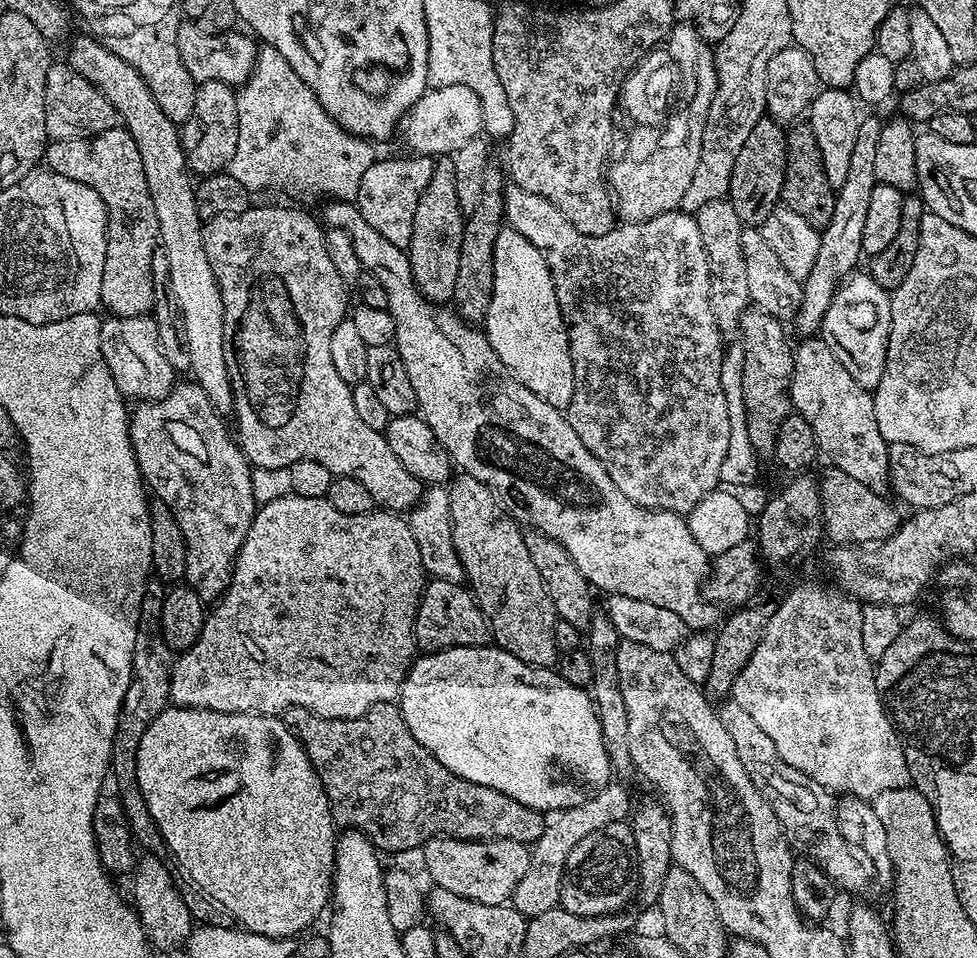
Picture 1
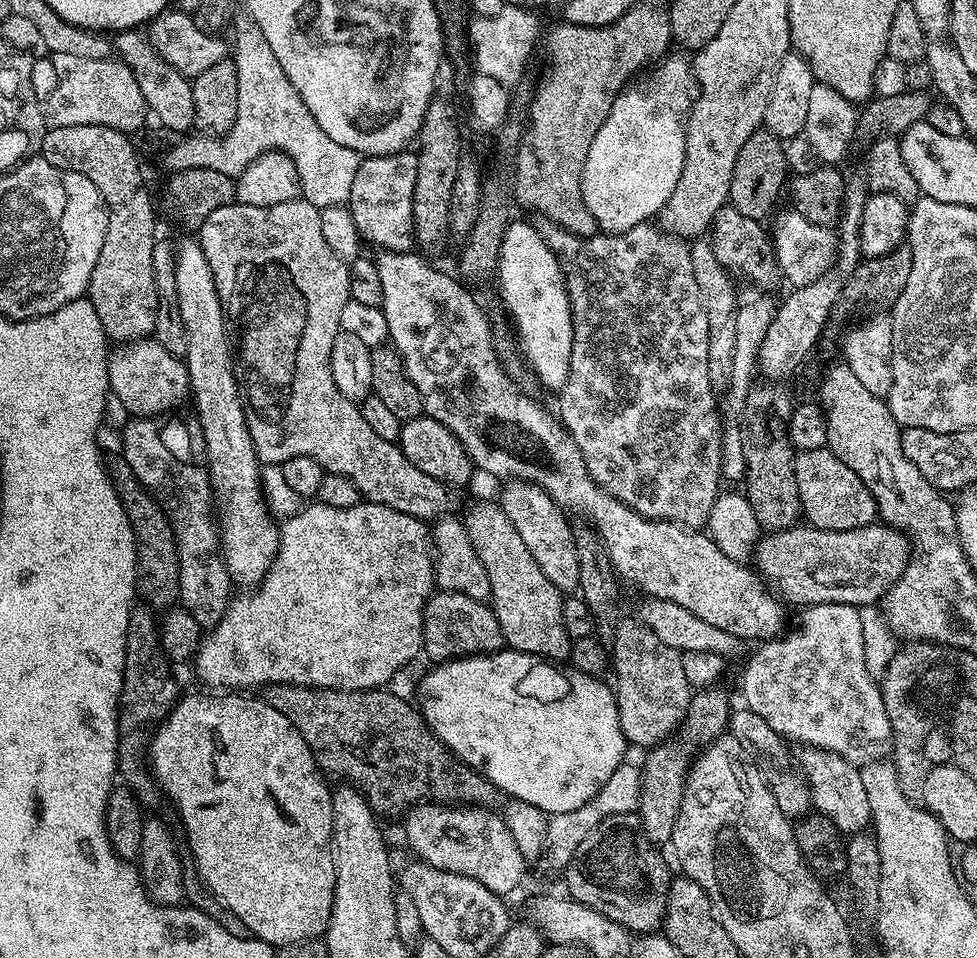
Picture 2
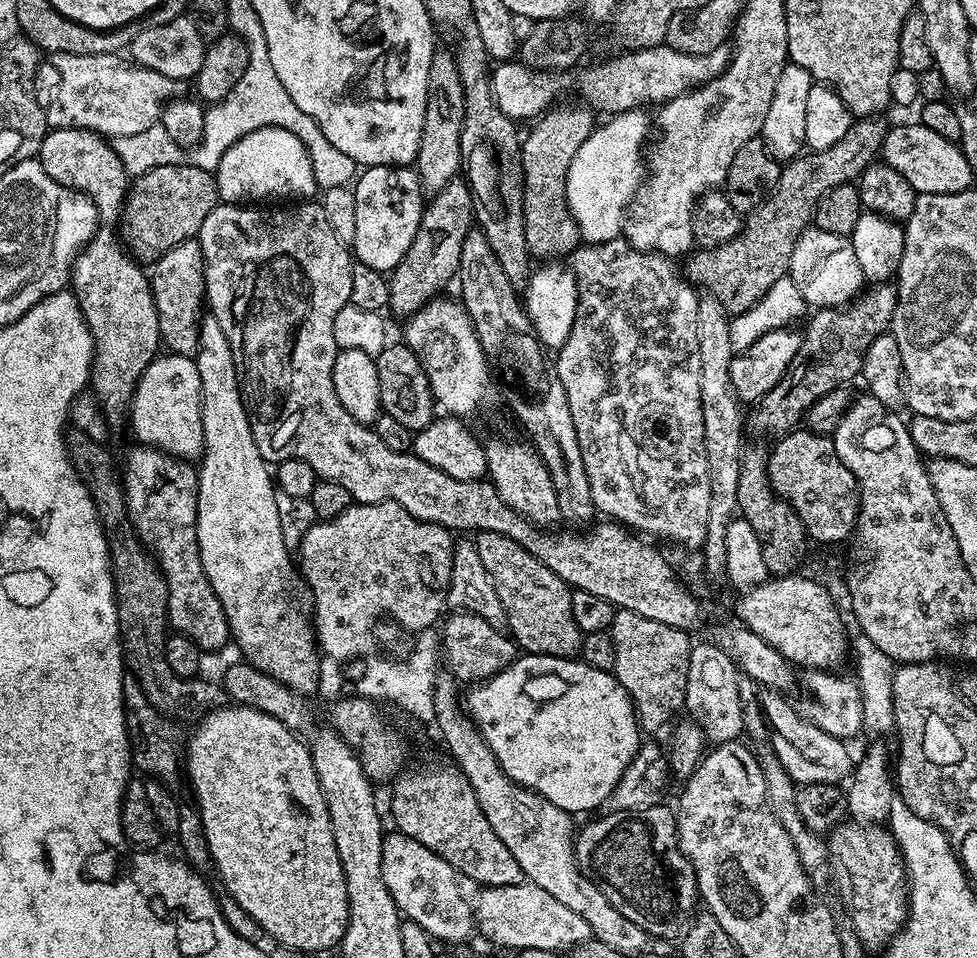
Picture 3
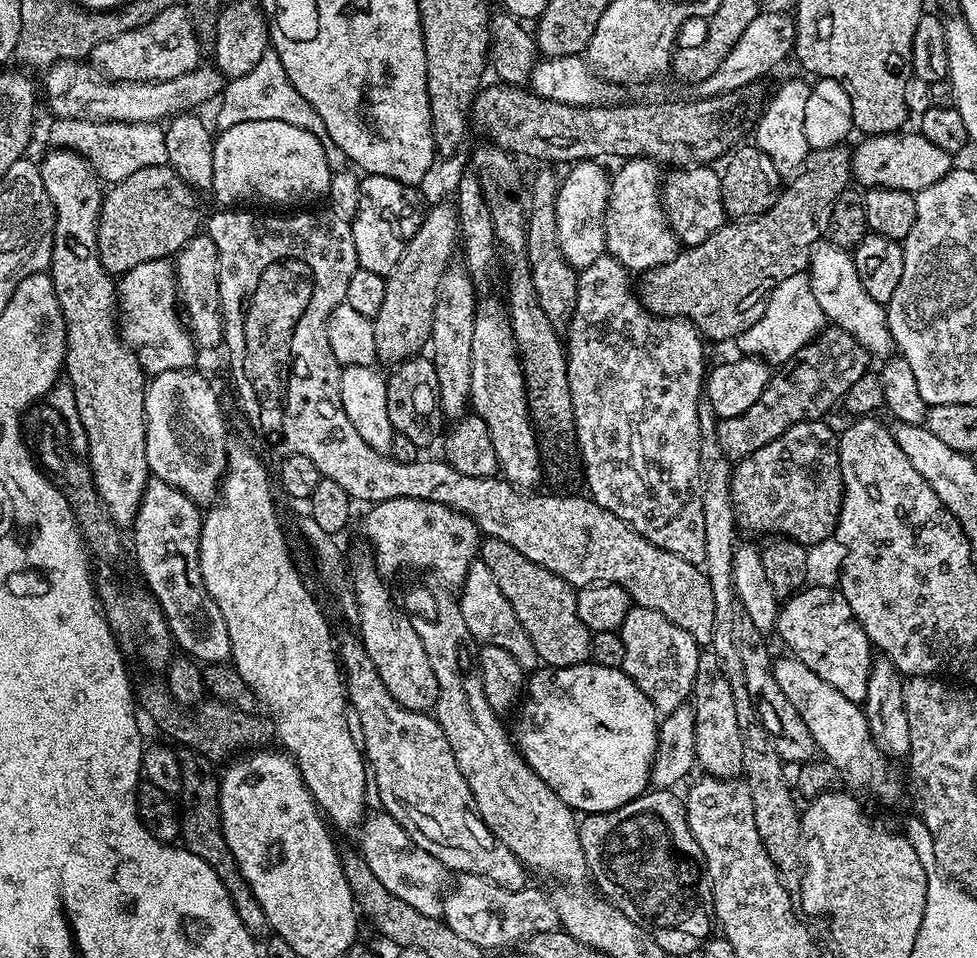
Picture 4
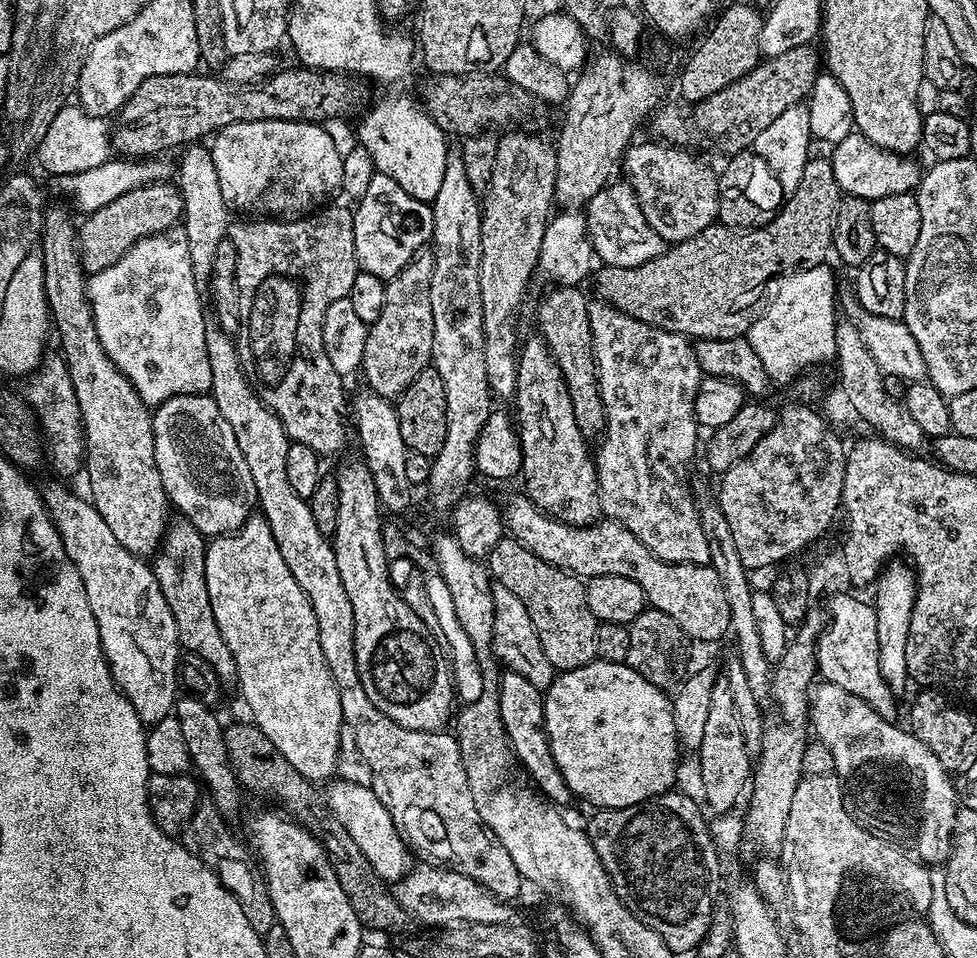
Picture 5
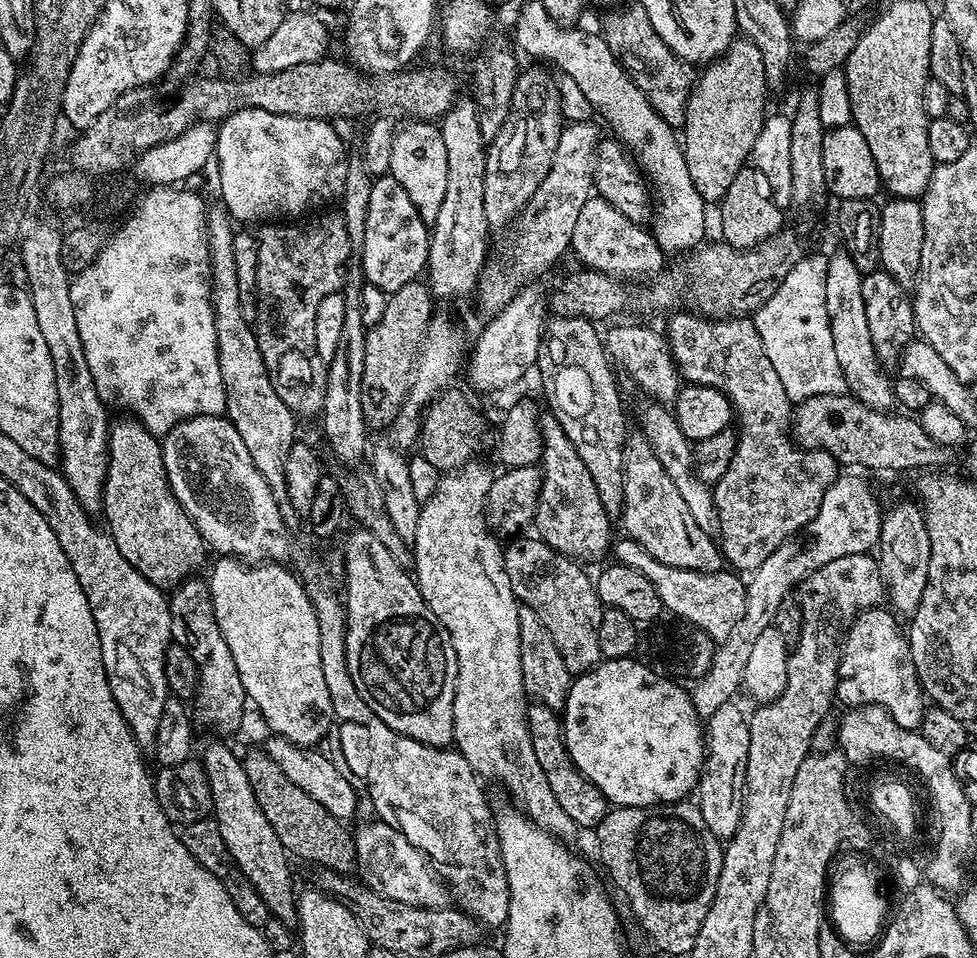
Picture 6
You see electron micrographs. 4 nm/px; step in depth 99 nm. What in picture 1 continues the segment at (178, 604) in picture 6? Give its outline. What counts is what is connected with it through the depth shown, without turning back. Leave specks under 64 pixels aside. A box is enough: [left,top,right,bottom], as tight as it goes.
[128,382,258,606]

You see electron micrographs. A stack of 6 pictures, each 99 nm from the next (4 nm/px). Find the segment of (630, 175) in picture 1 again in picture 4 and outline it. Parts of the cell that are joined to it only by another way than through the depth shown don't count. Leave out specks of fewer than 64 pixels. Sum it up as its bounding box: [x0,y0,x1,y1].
[556,160,610,269]

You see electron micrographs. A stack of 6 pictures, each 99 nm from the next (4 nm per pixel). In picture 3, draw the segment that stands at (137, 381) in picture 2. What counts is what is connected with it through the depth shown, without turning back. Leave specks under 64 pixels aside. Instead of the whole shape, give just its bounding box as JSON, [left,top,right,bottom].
[130,354,204,462]

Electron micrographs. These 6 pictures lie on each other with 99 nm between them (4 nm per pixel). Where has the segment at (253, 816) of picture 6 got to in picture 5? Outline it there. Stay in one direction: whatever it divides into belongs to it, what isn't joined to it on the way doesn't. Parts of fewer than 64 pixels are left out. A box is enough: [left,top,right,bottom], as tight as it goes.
[174,695,242,818]

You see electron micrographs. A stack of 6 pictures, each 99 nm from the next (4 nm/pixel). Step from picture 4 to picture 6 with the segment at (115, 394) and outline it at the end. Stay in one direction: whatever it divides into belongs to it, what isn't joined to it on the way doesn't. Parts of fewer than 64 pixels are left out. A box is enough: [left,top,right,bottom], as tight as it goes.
[102,418,206,590]

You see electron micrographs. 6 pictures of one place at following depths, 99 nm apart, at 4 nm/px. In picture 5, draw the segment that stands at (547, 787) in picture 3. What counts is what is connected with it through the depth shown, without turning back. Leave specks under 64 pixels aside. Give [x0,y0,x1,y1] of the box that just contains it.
[544,659,682,809]

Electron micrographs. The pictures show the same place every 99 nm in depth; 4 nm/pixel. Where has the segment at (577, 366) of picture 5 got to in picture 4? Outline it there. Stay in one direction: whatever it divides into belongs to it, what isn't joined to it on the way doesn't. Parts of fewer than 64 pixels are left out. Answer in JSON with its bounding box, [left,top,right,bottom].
[526,166,577,326]

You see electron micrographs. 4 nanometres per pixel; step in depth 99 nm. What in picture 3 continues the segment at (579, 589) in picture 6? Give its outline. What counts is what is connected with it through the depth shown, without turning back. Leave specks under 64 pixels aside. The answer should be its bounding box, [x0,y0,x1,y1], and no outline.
[474,532,582,657]

